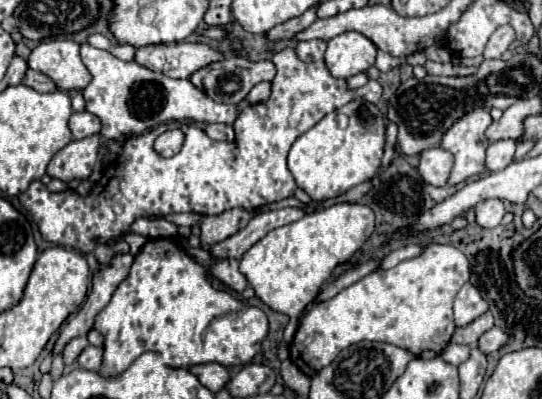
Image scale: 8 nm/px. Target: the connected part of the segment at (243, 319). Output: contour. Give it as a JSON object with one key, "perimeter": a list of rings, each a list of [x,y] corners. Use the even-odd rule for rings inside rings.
{"perimeter":[[[156,238],[142,246],[128,278],[118,286],[110,304],[96,316],[94,328],[104,336],[104,360],[98,372],[102,376],[114,376],[124,372],[144,352],[160,354],[162,362],[170,368],[190,368],[208,362],[244,366],[260,350],[260,344],[268,334],[268,318],[260,308],[248,306],[228,292],[214,290],[206,278],[206,268],[196,264],[180,248],[178,238]]]}

